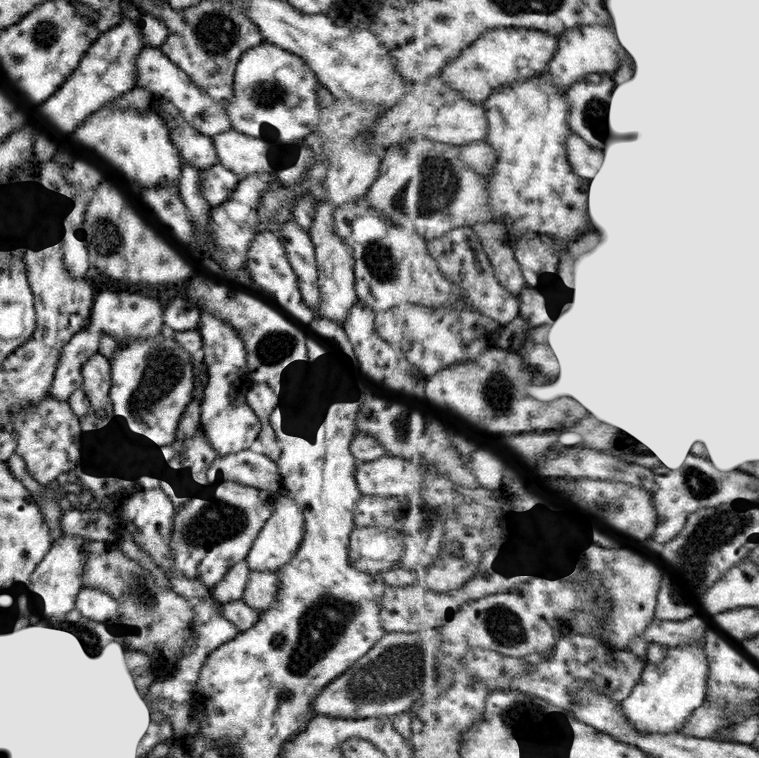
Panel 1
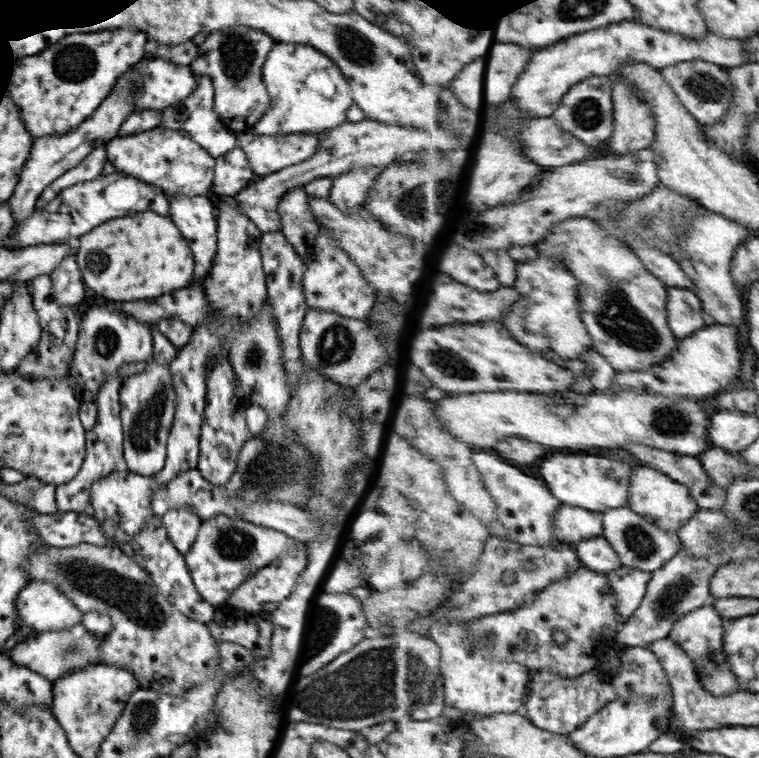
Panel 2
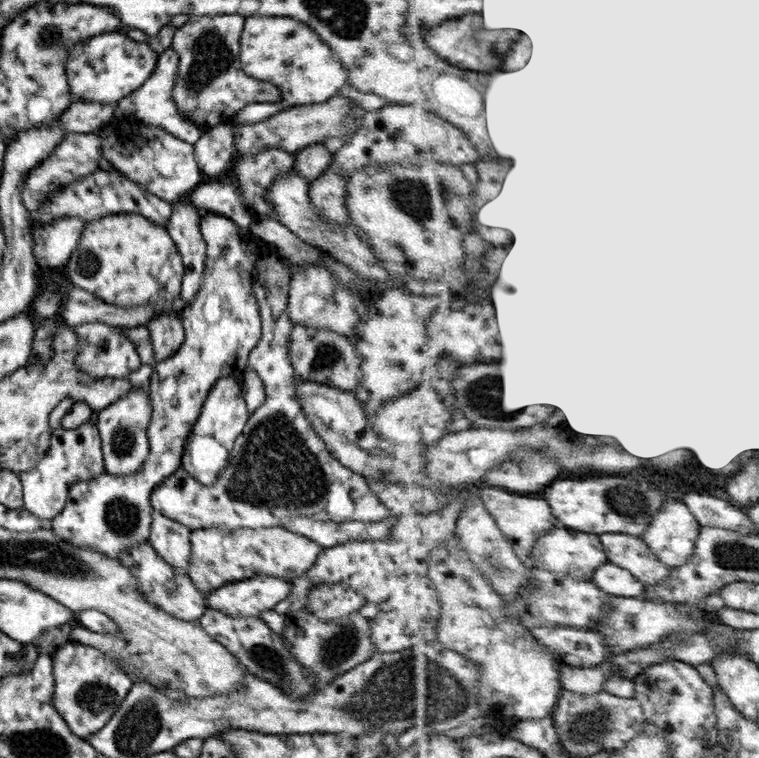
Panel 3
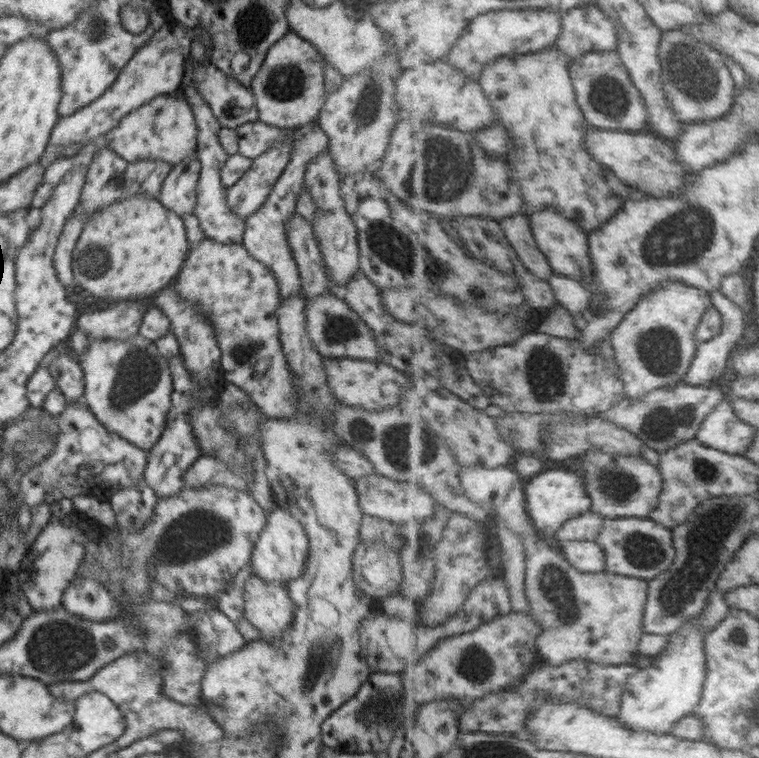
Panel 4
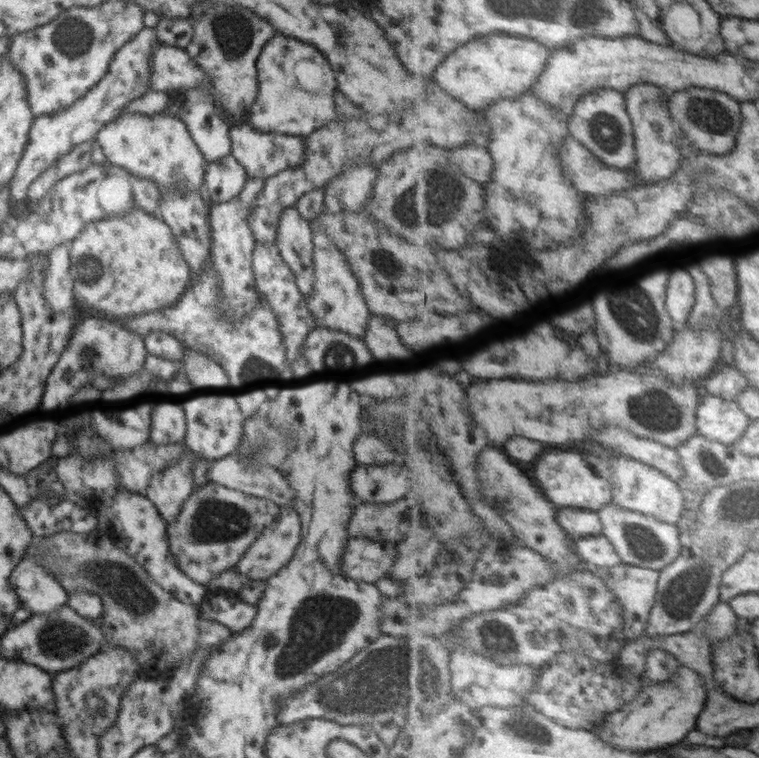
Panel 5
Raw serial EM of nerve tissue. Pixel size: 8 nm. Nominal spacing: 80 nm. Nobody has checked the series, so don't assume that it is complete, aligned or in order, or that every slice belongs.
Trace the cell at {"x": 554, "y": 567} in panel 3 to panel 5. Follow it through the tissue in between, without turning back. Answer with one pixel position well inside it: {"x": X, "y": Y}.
{"x": 579, "y": 524}

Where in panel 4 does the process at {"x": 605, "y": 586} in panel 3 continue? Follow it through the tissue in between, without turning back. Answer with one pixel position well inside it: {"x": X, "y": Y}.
{"x": 585, "y": 556}

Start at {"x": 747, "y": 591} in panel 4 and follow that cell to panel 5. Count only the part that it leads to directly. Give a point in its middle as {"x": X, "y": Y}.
{"x": 752, "y": 606}

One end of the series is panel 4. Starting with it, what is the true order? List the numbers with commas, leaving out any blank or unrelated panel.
4, 1, 5, 2, 3

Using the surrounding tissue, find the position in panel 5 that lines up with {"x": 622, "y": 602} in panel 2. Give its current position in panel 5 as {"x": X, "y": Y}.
{"x": 633, "y": 600}

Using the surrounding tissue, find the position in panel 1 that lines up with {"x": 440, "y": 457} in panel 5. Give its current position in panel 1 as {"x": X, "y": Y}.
{"x": 443, "y": 452}

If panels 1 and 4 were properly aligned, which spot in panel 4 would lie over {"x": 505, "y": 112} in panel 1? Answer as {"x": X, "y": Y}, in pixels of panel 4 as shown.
{"x": 503, "y": 96}

